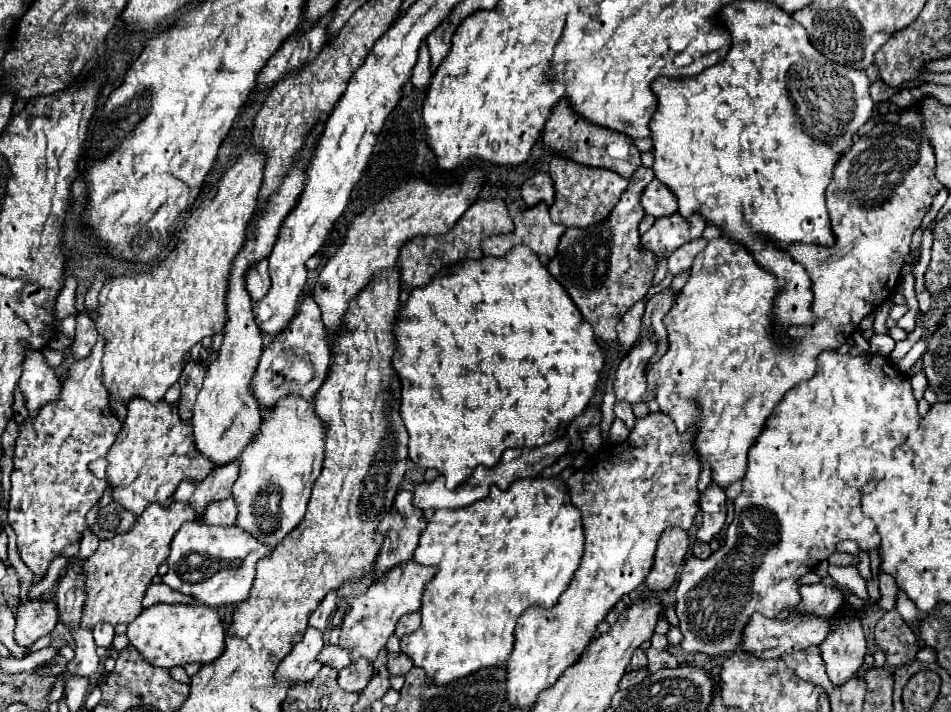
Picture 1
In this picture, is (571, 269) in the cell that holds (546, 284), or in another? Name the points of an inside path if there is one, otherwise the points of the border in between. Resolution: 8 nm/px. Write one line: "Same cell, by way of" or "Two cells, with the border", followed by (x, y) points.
Two cells, with the border (547, 266), (548, 271), (556, 278), (556, 281), (559, 281), (560, 285), (566, 289), (568, 295), (584, 316), (584, 321), (589, 323)

